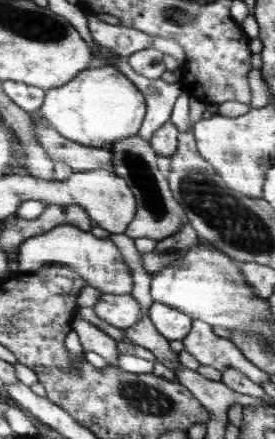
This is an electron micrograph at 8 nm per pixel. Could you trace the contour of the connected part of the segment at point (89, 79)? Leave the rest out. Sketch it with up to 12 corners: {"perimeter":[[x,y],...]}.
{"perimeter":[[98,65],[46,90],[41,115],[86,146],[138,133],[146,98]]}

